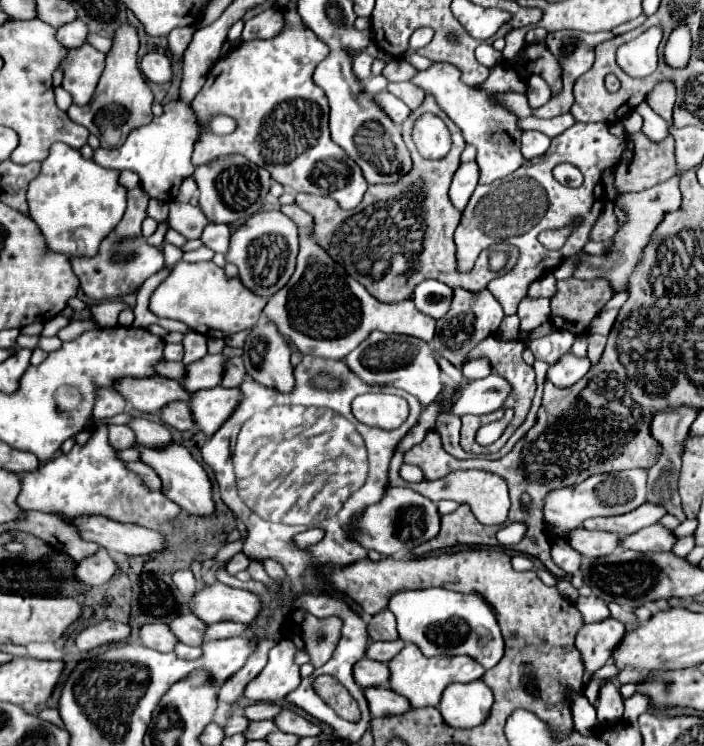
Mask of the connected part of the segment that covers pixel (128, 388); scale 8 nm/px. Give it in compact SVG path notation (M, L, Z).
M163 376L123 378L115 390L127 404L131 404L131 408L139 412L157 412L171 400L189 402L189 392L185 392L179 382Z

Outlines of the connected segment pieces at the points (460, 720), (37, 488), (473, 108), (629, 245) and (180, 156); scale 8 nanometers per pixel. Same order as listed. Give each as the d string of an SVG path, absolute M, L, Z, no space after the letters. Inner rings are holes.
M475 680L447 686L439 702L439 712L447 726L455 730L467 730L485 722L491 704L493 692L481 680Z
M107 426L93 430L93 436L85 446L77 444L67 454L57 454L35 472L25 472L21 476L19 506L23 506L23 510L65 514L69 518L81 514L103 514L119 522L147 528L159 528L165 522L177 520L181 512L181 508L163 492L151 492L143 486L139 476L125 468L107 442Z
M433 62L427 70L419 70L411 82L425 90L425 94L433 94L439 108L461 128L465 142L473 144L477 148L477 164L479 164L479 184L491 184L503 176L509 176L515 172L525 158L519 152L521 146L521 128L517 126L517 118L505 110L495 106L487 92L473 90L471 86L465 86L459 80L461 72L457 66L449 62Z
M671 178L663 184L657 184L653 188L641 190L641 192L631 192L631 194L619 194L615 198L615 202L621 206L623 214L625 214L625 224L621 226L621 230L617 232L617 236L613 238L613 246L609 246L603 254L593 256L593 254L579 254L579 262L575 262L575 274L573 278L583 278L583 280L591 280L591 278L607 278L615 290L623 290L627 284L629 274L633 272L635 264L639 262L639 252L643 250L643 246L649 242L651 232L655 230L655 226L661 222L663 214L673 212L679 208L681 204L681 192L679 192L679 180Z
M177 100L163 106L163 114L153 118L151 124L133 130L125 144L115 150L97 148L93 150L93 160L99 166L115 170L131 170L141 178L141 188L155 200L173 202L183 178L191 176L195 166L191 164L193 144L199 138L199 122L189 104Z

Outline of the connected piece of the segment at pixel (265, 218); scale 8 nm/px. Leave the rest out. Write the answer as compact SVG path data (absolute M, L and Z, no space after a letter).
M267 210L253 214L241 228L231 234L227 262L239 268L239 280L247 286L253 294L261 294L263 298L271 298L279 292L295 270L299 238L297 238L297 224L287 218L279 210Z

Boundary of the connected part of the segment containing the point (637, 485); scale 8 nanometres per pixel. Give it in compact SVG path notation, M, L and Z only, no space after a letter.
M637 468L637 470L621 470L611 474L597 474L593 478L587 478L579 486L551 490L543 502L545 526L555 536L563 536L569 530L581 526L587 518L627 514L645 502L645 492L647 492L645 480L647 480L647 470Z

